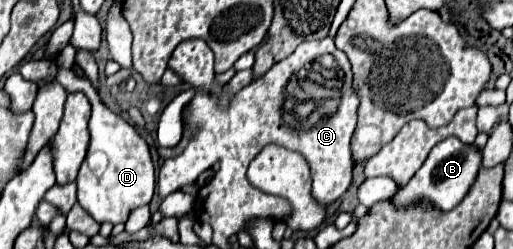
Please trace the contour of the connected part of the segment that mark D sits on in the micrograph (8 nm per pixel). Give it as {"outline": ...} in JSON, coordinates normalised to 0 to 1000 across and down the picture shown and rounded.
{"outline":[[[115,273],[111,329],[127,337],[127,353],[135,369],[158,361],[162,378],[170,378],[170,394],[173,394],[173,410],[181,426],[181,458],[177,458],[177,482],[173,482],[173,522],[177,522],[173,610],[197,602],[212,635],[212,659],[209,659],[209,675],[205,675],[205,691],[197,707],[189,707],[170,667],[170,651],[162,651],[162,667],[154,683],[154,707],[146,723],[146,739],[150,739],[150,811],[193,900],[201,900],[201,892],[216,892],[216,900],[244,892],[251,876],[251,859],[267,827],[290,819],[294,795],[298,795],[302,667],[298,667],[298,643],[294,643],[294,618],[290,618],[290,586],[263,530],[263,514],[251,490],[244,490],[232,458],[220,458],[209,426],[197,418],[193,378],[185,369],[185,353],[177,345],[177,329],[170,313],[150,313],[135,273]]]}

